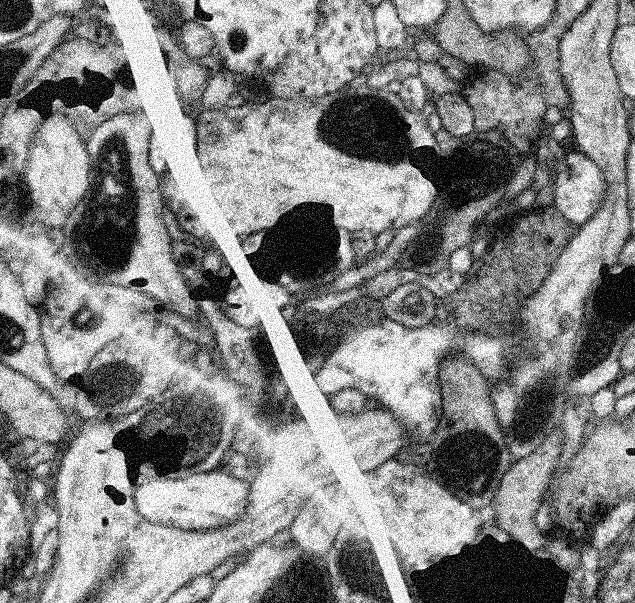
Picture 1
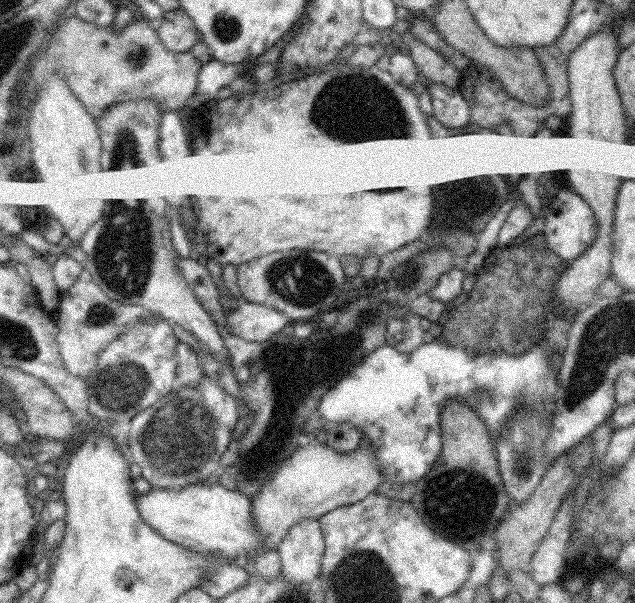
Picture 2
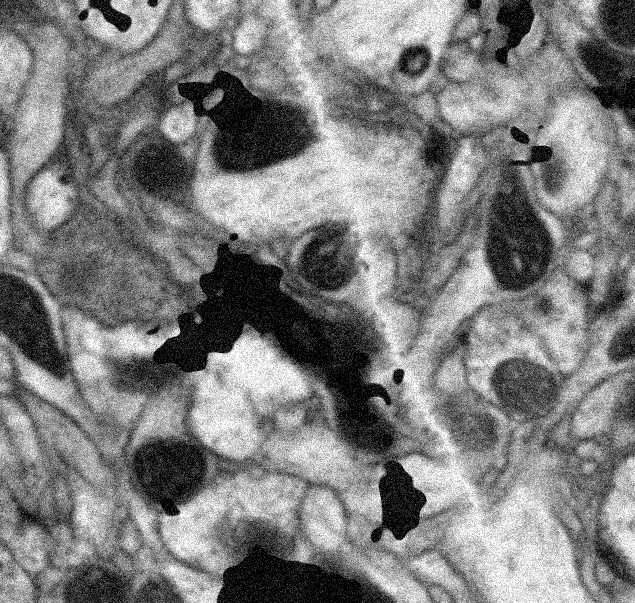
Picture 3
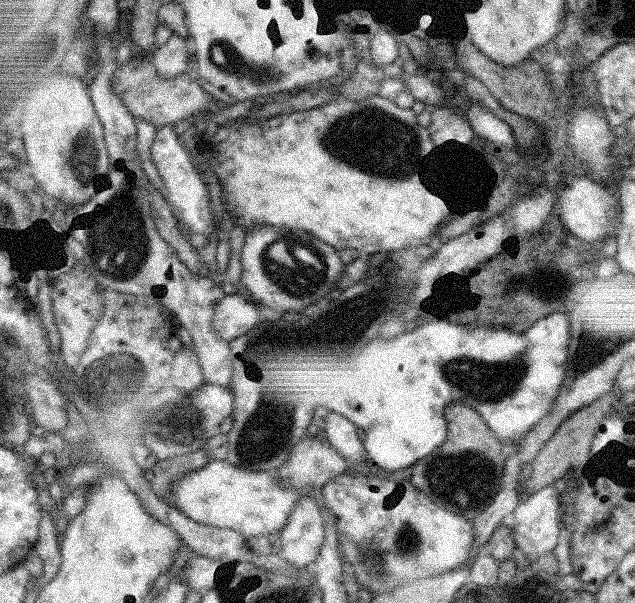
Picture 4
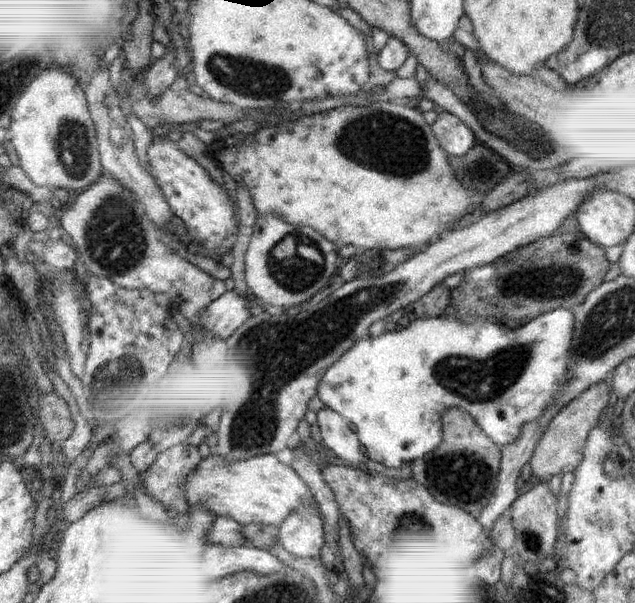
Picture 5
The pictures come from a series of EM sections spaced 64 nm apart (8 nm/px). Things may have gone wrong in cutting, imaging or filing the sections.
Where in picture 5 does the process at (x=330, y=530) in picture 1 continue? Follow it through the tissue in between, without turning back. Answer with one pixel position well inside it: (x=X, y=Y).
(x=303, y=535)

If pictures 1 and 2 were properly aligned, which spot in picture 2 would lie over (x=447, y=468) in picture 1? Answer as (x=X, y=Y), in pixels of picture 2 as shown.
(x=438, y=505)

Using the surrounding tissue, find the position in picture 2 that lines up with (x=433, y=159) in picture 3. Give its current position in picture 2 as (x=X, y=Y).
(x=201, y=136)

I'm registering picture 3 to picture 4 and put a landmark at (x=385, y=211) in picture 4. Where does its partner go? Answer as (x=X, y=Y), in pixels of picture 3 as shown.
(x=246, y=203)

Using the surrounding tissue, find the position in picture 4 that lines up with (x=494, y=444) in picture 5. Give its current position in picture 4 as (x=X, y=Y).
(x=498, y=448)

